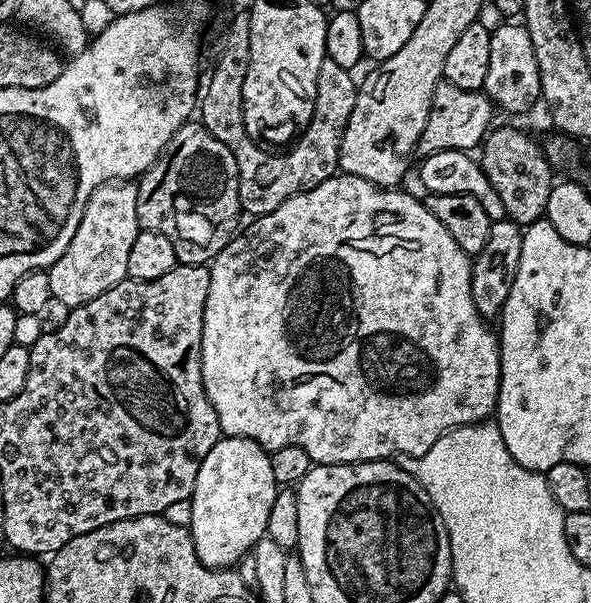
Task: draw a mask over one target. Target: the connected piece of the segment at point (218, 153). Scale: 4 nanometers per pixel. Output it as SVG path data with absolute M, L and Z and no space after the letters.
M201 121L180 125L158 159L137 180L139 228L164 233L182 265L206 265L230 244L239 230L240 189L236 157Z

